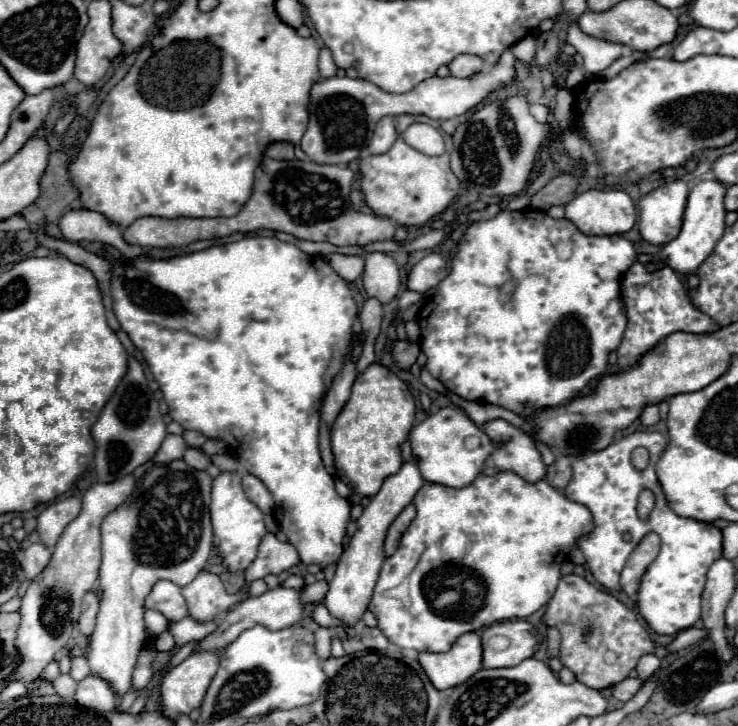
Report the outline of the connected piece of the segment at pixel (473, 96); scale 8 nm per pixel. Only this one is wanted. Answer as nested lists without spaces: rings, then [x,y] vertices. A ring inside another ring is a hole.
[[[506,50],[498,64],[494,64],[488,72],[474,74],[470,78],[440,78],[432,76],[428,80],[422,80],[414,90],[404,94],[390,94],[380,90],[368,80],[362,78],[348,78],[348,76],[332,76],[326,80],[320,80],[312,86],[310,92],[310,118],[308,118],[308,130],[300,142],[300,148],[304,154],[316,162],[316,164],[350,164],[354,158],[358,158],[360,150],[370,142],[368,134],[374,130],[376,122],[382,116],[400,116],[400,114],[424,114],[428,118],[436,120],[448,120],[456,118],[482,100],[486,96],[508,84],[514,78],[514,56],[510,50]]]

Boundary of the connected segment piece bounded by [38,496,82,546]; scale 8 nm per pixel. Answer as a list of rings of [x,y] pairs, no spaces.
[[[70,496],[60,502],[50,504],[40,516],[38,516],[38,532],[40,540],[46,546],[54,546],[64,532],[64,528],[80,514],[80,498]]]

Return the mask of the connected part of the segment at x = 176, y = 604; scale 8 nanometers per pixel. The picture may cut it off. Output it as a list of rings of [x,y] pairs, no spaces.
[[[158,580],[152,586],[150,594],[146,596],[144,606],[162,612],[166,616],[168,624],[174,624],[174,622],[188,616],[186,600],[184,600],[184,596],[180,592],[180,586],[172,584],[170,580]]]

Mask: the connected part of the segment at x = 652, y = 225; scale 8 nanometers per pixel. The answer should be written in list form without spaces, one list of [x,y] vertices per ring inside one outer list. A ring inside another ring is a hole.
[[[682,180],[668,182],[640,200],[638,228],[646,242],[668,244],[682,228],[682,216],[688,200],[688,184]]]

